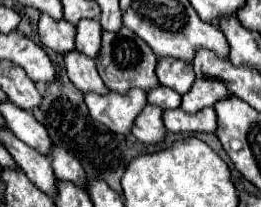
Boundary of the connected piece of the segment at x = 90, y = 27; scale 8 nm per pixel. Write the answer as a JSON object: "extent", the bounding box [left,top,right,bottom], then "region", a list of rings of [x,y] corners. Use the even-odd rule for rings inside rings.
{"extent":[76,20,102,58],"region":[[[80,20],[76,24],[76,50],[90,56],[90,58],[96,58],[98,50],[100,50],[100,36],[102,36],[102,28],[98,24],[98,20]]]}

